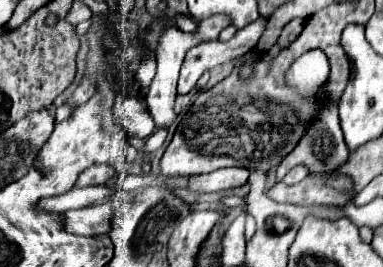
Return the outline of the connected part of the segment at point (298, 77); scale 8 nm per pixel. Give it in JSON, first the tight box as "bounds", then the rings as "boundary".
{"bounds":[286,51,330,93],"boundary":[[[308,51],[290,67],[290,71],[286,73],[286,83],[290,83],[290,87],[294,87],[296,91],[310,93],[322,87],[328,73],[330,69],[326,55],[322,55],[322,51]]]}

